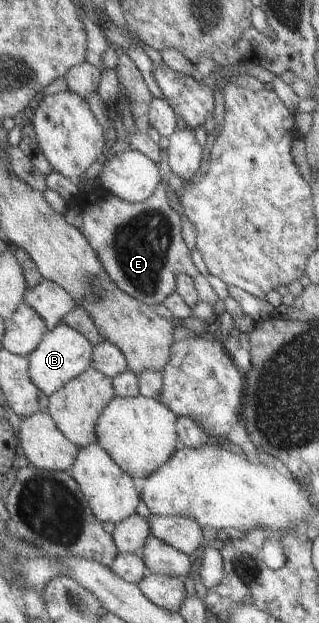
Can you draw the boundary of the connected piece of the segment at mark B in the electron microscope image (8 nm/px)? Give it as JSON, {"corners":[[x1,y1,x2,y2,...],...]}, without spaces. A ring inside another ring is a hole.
{"corners":[[62,323,47,330,38,346,28,355,30,380,50,396,69,380,84,372,92,362,92,343,81,333]]}

